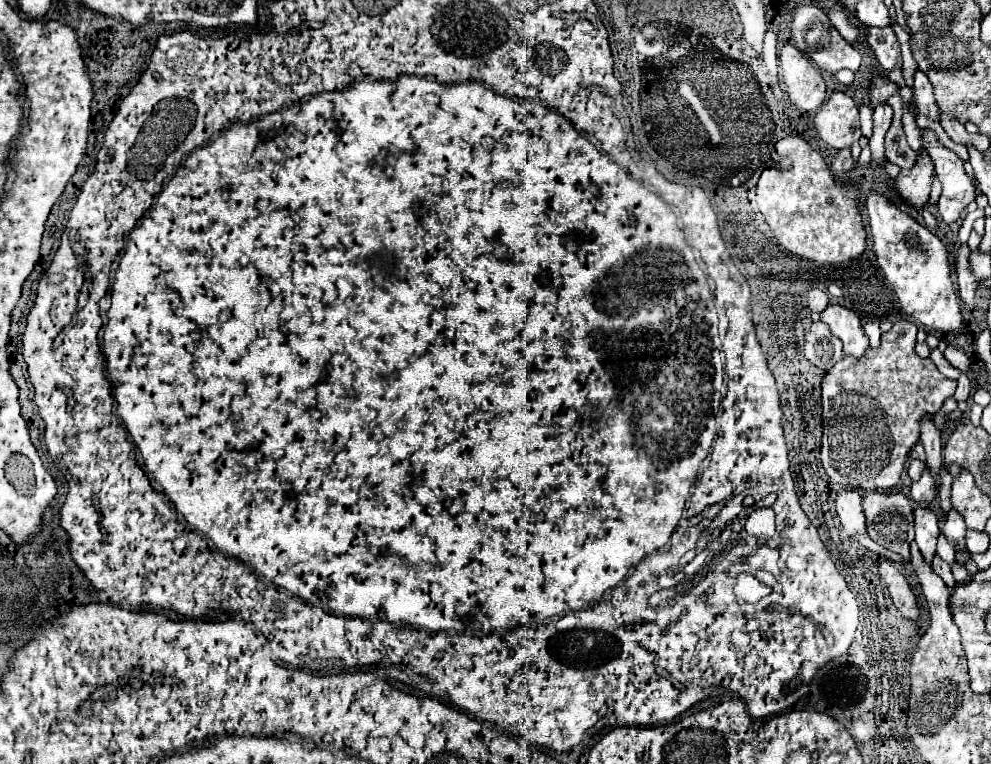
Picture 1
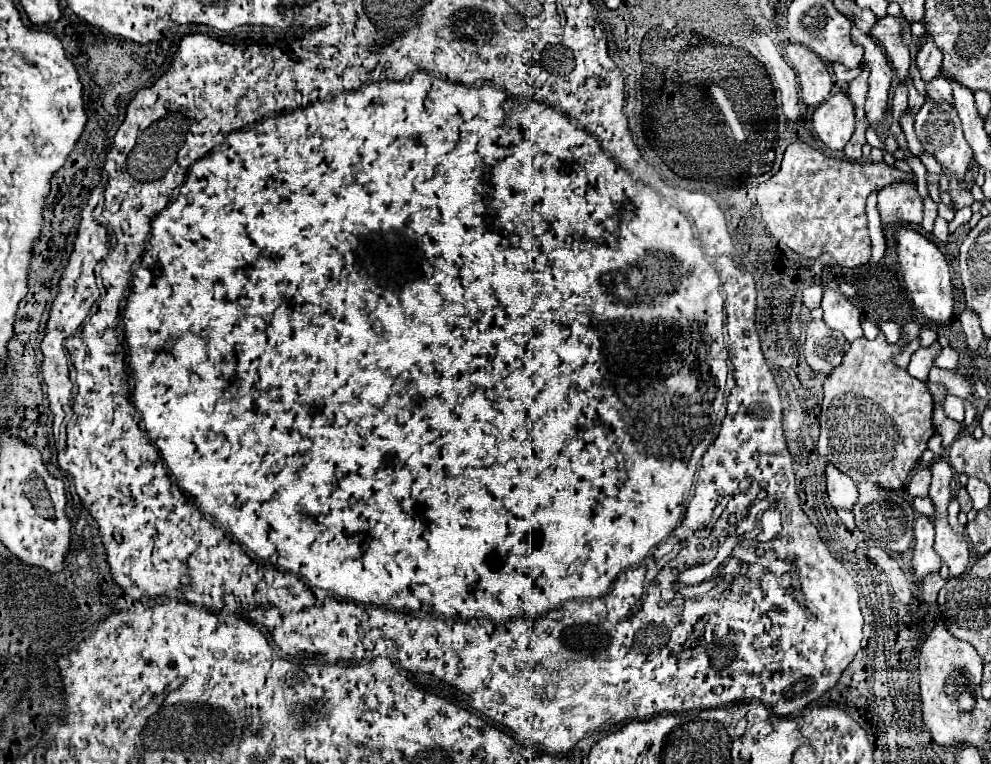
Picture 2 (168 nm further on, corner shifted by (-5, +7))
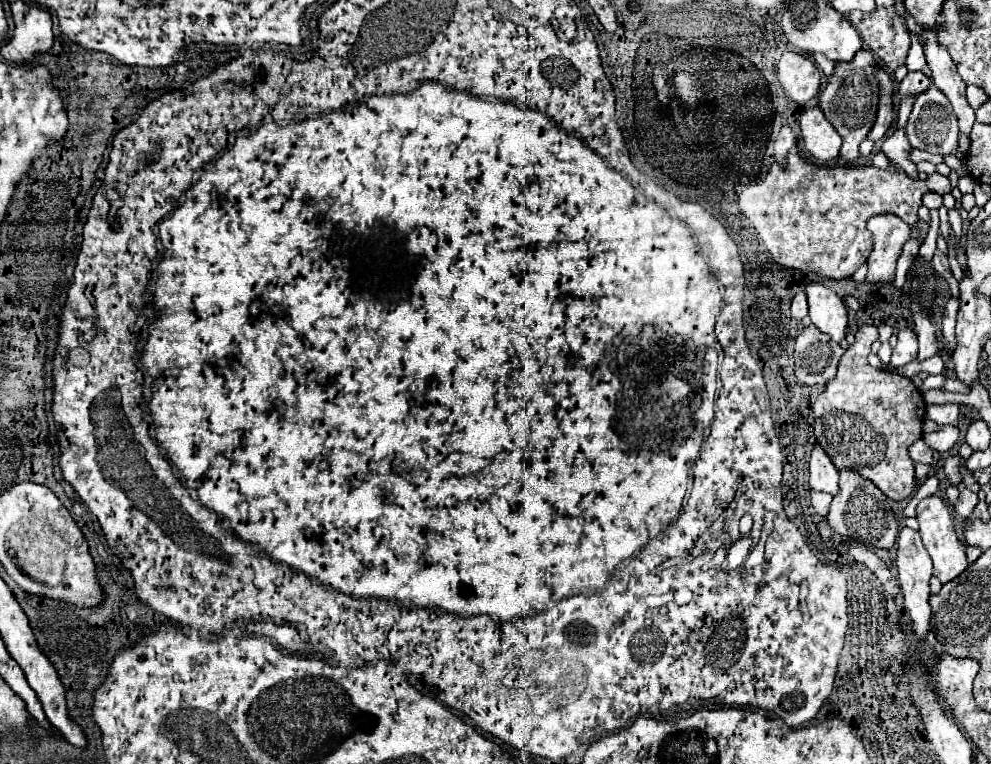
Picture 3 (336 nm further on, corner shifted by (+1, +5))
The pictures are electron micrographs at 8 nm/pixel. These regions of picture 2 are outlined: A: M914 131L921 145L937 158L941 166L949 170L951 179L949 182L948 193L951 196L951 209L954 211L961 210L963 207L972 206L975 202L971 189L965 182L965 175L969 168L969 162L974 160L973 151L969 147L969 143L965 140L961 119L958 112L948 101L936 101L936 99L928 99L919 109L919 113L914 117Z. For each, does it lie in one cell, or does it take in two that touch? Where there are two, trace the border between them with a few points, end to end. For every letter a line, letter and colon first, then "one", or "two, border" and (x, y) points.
A: one

